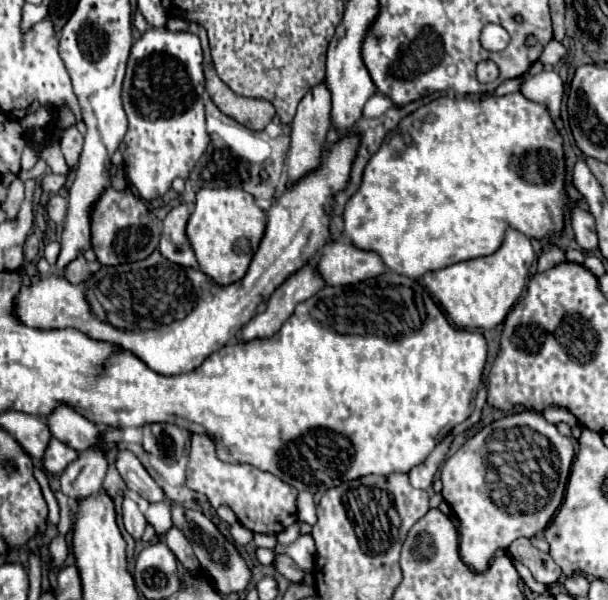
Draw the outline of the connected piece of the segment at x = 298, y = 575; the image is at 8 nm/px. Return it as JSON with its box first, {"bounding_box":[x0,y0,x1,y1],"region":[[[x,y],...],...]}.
{"bounding_box":[273,554,303,582],"region":[[[277,554],[273,560],[273,568],[279,574],[283,574],[289,582],[301,582],[303,580],[303,570],[287,554]]]}

